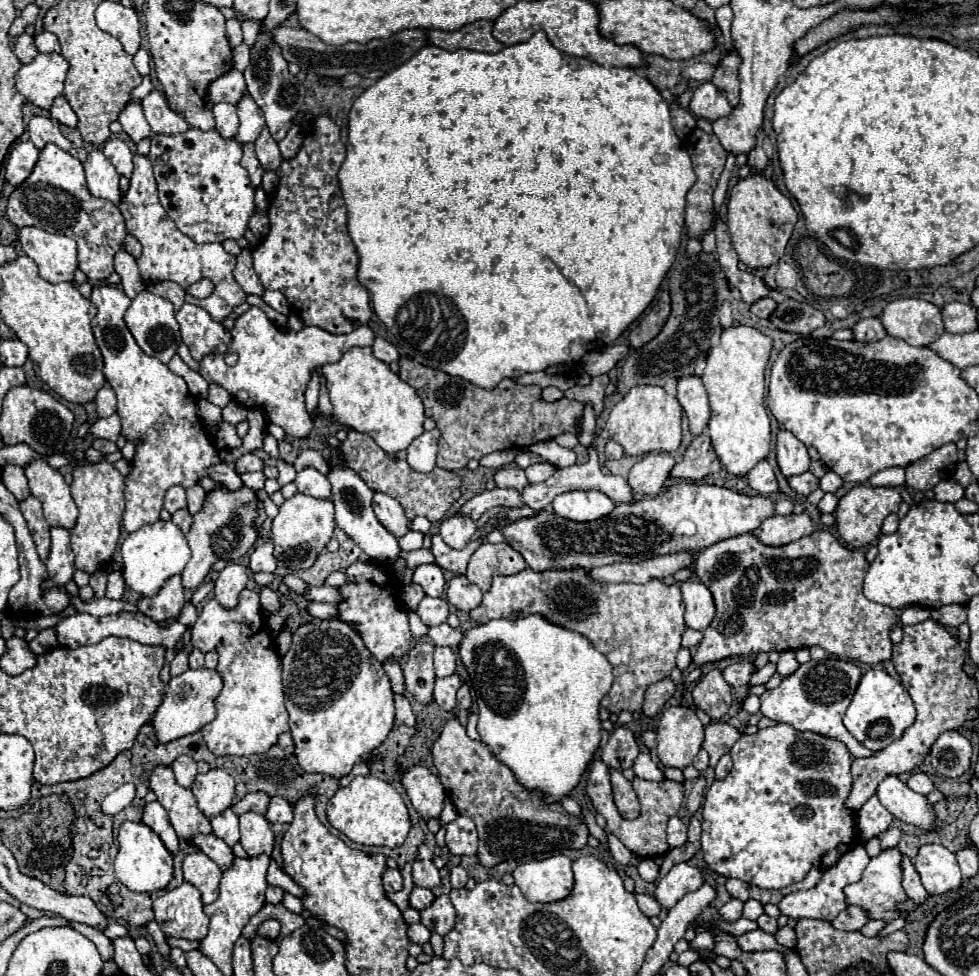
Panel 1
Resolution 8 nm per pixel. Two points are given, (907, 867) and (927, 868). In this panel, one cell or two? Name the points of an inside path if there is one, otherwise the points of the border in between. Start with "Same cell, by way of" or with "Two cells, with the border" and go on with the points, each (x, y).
Two cells, with the border (914, 863), (914, 866), (916, 867), (918, 874), (920, 875), (922, 884), (924, 885), (924, 888), (926, 888), (926, 890), (929, 892), (930, 896)

